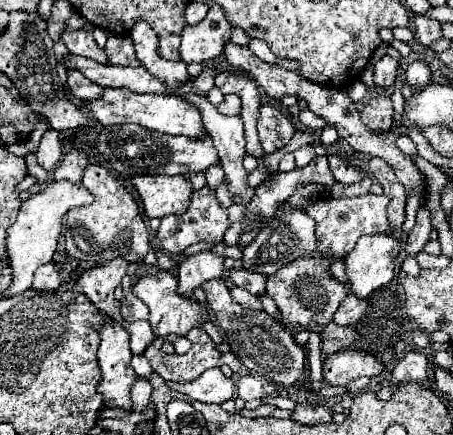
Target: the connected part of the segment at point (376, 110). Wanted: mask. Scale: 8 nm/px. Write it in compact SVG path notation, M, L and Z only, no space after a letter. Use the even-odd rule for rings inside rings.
M372 94L366 98L364 108L360 110L362 122L374 132L386 132L394 120L394 108L388 94Z

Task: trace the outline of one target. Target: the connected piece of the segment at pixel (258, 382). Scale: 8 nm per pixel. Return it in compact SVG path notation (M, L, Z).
M242 376L238 378L236 386L238 386L238 396L242 400L262 400L278 396L276 388L264 376Z

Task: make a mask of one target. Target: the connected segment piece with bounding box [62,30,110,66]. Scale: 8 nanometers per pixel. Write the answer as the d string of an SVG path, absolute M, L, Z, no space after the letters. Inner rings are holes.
M72 30L72 32L62 32L62 40L68 48L70 54L76 56L86 56L96 60L98 64L106 64L110 66L110 62L106 60L106 52L102 48L98 48L98 44L92 38L92 32L84 32L84 30Z

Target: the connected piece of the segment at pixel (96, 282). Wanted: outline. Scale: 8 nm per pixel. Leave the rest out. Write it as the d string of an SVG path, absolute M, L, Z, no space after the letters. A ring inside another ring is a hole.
M112 260L112 262L106 262L104 266L84 272L80 276L78 284L80 284L80 290L88 296L88 300L98 310L120 320L114 290L120 286L120 282L126 274L128 274L128 262L126 260Z

